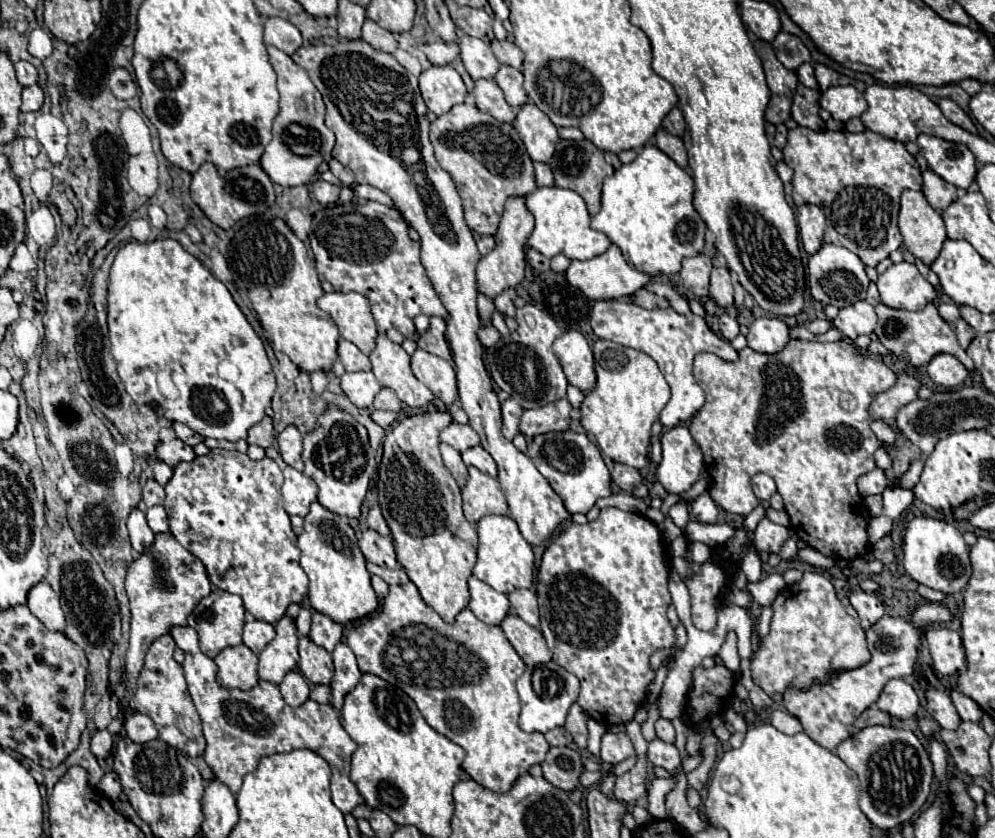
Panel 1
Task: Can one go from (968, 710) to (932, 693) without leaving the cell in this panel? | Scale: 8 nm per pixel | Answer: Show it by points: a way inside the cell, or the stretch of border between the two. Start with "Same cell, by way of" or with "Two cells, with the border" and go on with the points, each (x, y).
Two cells, with the border (949, 689), (951, 700), (953, 701), (955, 708), (957, 709), (958, 717), (961, 717), (962, 721)

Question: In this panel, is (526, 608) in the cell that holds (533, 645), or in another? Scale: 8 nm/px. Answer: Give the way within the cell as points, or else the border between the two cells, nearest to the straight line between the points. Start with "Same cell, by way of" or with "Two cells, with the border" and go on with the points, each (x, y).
Two cells, with the border (511, 612), (515, 613), (518, 617), (521, 617), (522, 621), (527, 622), (527, 624), (530, 624), (531, 626), (540, 629)

